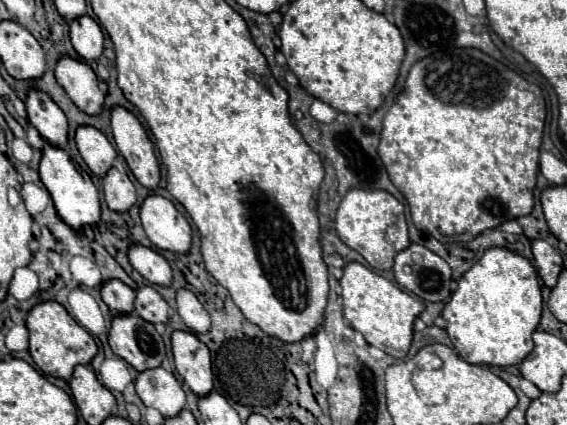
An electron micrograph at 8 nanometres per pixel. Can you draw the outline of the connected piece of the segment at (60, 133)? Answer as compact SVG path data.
M33 88L29 90L25 104L31 126L35 126L47 142L63 148L67 144L67 118L63 110L51 100L51 96Z

